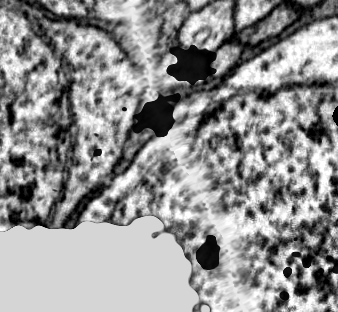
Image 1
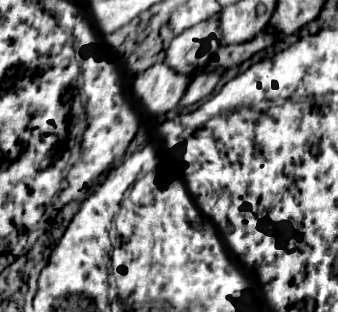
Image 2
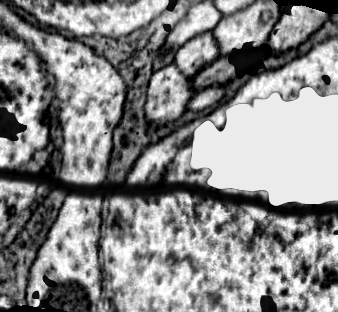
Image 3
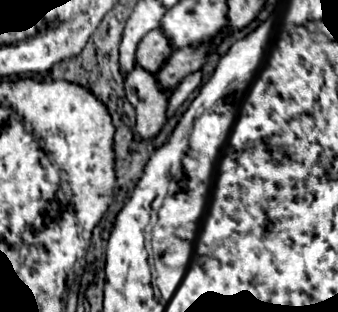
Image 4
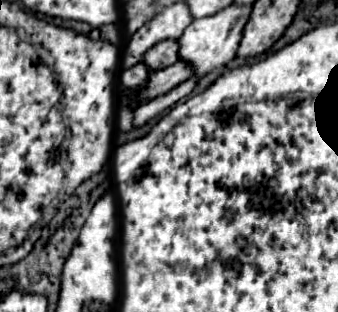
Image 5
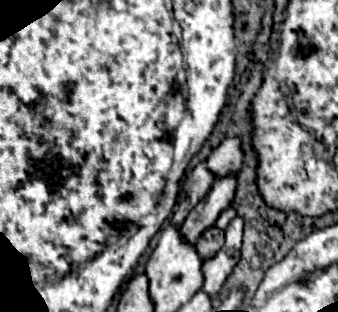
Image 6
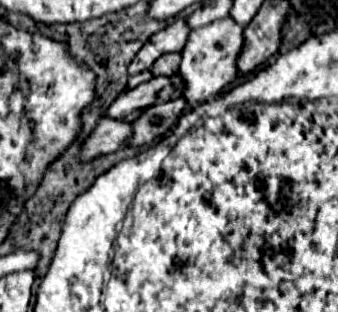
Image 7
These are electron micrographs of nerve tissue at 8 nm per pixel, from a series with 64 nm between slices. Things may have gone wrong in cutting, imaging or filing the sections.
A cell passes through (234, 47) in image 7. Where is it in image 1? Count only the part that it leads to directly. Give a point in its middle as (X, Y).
(252, 4)

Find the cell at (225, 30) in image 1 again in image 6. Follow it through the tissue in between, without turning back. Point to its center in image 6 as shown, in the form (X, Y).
(210, 240)

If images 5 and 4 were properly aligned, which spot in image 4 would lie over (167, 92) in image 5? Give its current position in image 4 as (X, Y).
(171, 96)

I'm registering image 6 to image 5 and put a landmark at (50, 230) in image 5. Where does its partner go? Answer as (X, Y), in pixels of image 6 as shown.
(261, 27)

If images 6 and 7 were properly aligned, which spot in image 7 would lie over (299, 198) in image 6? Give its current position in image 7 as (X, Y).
(72, 60)

